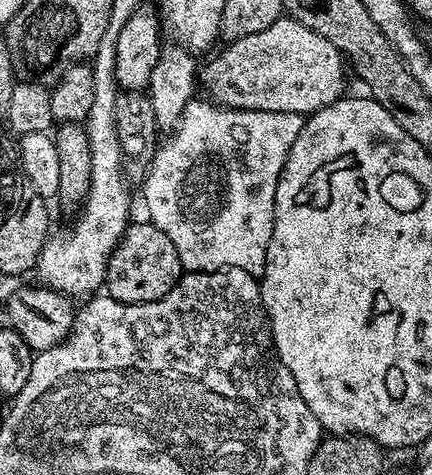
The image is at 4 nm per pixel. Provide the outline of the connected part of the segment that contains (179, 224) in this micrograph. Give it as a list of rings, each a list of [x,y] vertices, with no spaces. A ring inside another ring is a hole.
[[[194,100],[183,108],[183,116],[170,133],[174,134],[156,147],[143,179],[143,187],[148,221],[167,232],[186,271],[239,268],[254,276],[264,272],[267,244],[271,240],[275,220],[275,188],[291,152],[291,144],[295,144],[295,136],[299,136],[304,123],[305,118],[300,114],[227,110],[208,100]]]

